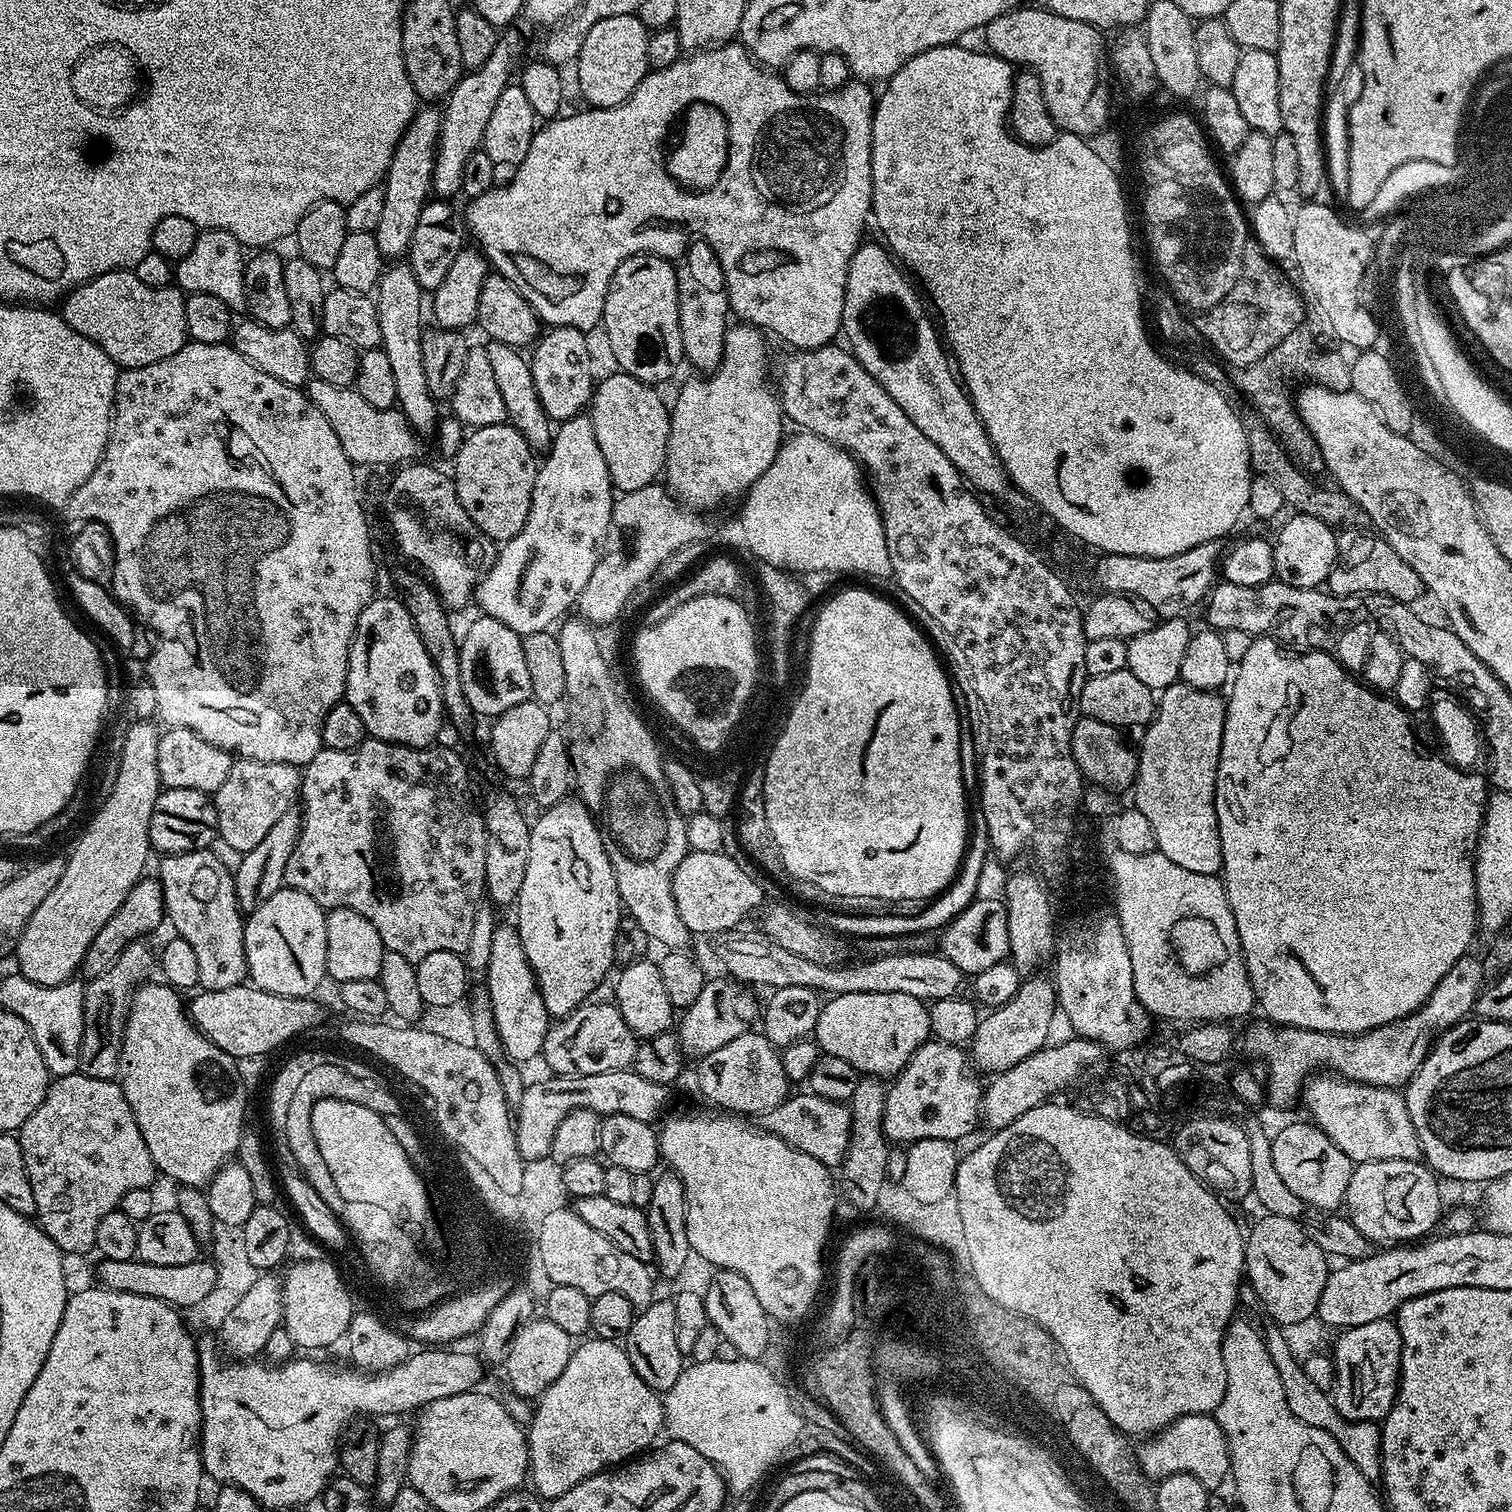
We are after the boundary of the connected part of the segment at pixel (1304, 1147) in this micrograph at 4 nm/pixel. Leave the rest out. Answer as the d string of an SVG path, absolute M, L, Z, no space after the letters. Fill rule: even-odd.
M1288 1124L1280 1133L1275 1133L1272 1136L1272 1161L1282 1182L1286 1182L1286 1186L1290 1186L1305 1204L1329 1210L1339 1209L1344 1204L1354 1162L1342 1154L1342 1150L1338 1150L1332 1139L1315 1124Z

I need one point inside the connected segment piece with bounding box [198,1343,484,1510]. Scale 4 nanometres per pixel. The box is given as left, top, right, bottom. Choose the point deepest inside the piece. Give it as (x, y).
(273, 1428)

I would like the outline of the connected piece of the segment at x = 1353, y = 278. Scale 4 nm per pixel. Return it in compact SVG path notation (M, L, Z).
M1304 202L1304 205L1294 212L1294 267L1300 272L1302 282L1311 289L1311 297L1318 302L1323 317L1330 324L1330 330L1340 340L1341 345L1356 348L1355 350L1372 350L1377 347L1376 339L1382 335L1381 325L1369 311L1360 307L1363 276L1370 272L1374 260L1374 245L1366 238L1363 227L1355 228L1347 224L1332 208L1327 208L1320 202Z

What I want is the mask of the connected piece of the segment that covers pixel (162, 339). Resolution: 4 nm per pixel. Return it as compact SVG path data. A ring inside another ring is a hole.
M121 270L107 272L88 280L85 284L78 284L71 292L63 297L62 315L66 323L78 330L90 342L99 344L102 351L111 358L121 369L141 368L150 366L154 362L162 362L162 358L170 358L182 350L182 346L189 343L190 337L186 330L186 296L179 287L155 288L138 282L135 271Z

